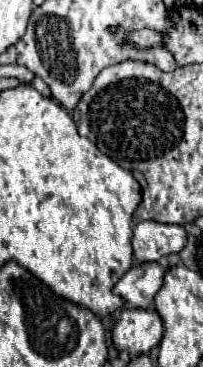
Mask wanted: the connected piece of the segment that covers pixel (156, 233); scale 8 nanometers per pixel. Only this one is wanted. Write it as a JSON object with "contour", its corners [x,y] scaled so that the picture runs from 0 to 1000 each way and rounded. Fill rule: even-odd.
{"contour":[[[773,602],[675,608],[655,624],[655,700],[675,711],[783,711],[833,689],[882,689],[911,673],[921,635],[892,613],[813,613]]]}

